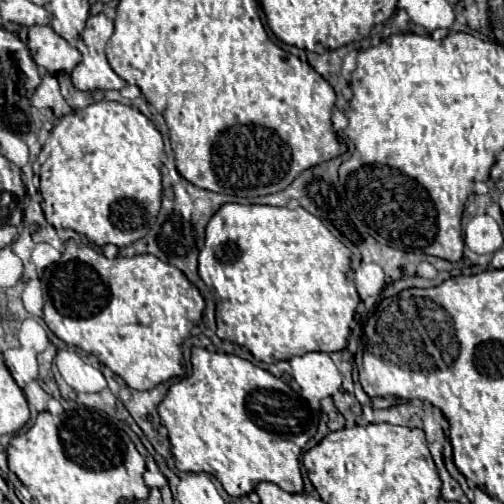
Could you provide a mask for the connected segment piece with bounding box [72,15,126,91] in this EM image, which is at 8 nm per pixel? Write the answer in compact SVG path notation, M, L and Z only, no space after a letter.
M94 15L86 21L76 46L82 53L82 63L72 71L72 83L76 89L122 89L126 85L126 81L112 71L104 55L104 47L112 37L112 31L114 23L104 15Z

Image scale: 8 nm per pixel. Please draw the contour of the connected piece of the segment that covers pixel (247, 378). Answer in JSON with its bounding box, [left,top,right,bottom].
[158,347,318,497]

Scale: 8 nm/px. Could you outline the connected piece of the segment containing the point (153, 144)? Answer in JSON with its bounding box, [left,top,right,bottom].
[37,101,164,247]

